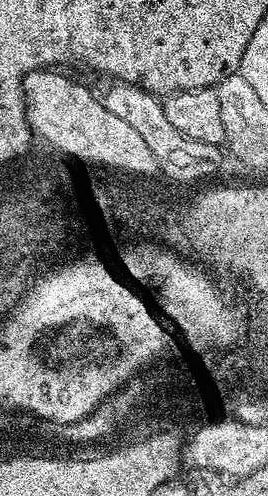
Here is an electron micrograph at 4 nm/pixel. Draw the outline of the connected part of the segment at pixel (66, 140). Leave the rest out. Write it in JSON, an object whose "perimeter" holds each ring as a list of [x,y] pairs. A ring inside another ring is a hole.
{"perimeter":[[[32,75],[28,79],[28,99],[30,99],[30,113],[32,113],[29,118],[30,128],[37,136],[39,134],[52,149],[60,145],[62,149],[88,157],[88,159],[98,159],[98,161],[108,161],[112,165],[128,167],[128,175],[146,176],[146,167],[150,167],[152,151],[149,150],[140,133],[134,133],[126,123],[106,113],[98,103],[94,103],[86,95],[82,87],[72,85],[54,75]]]}

